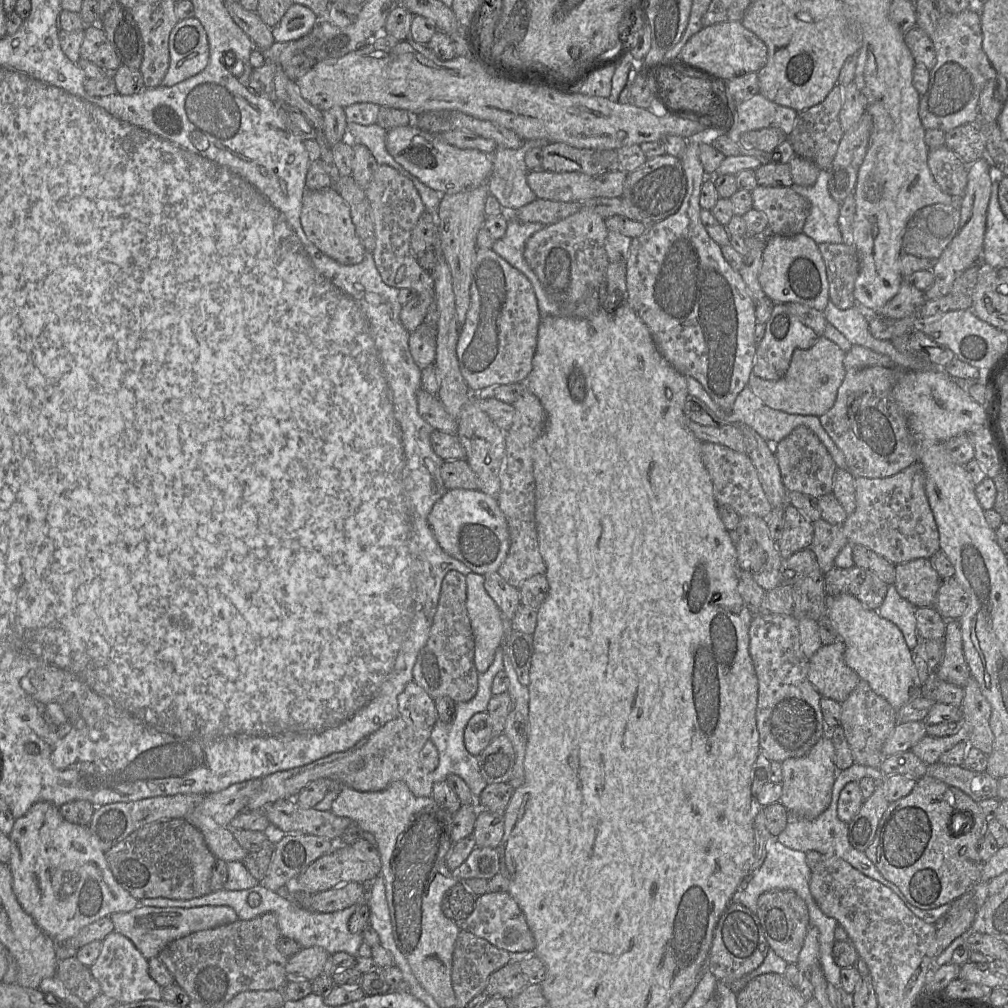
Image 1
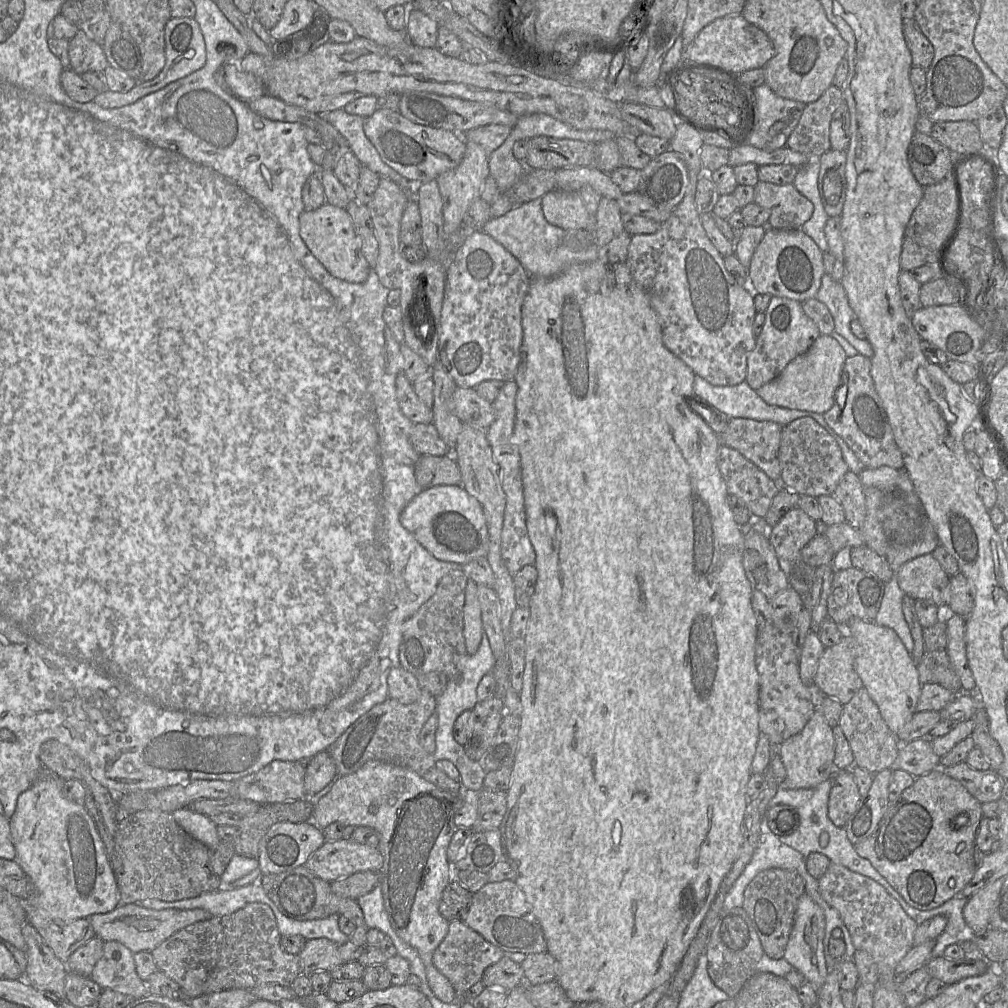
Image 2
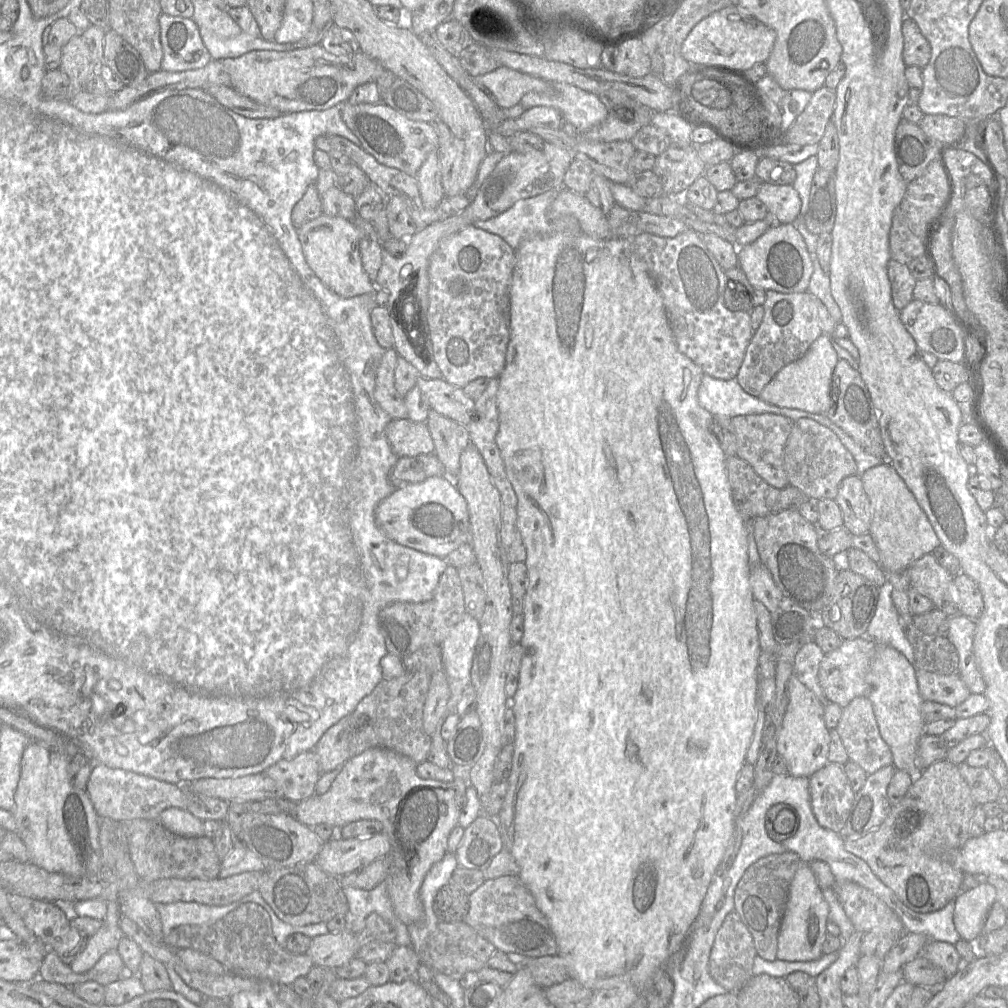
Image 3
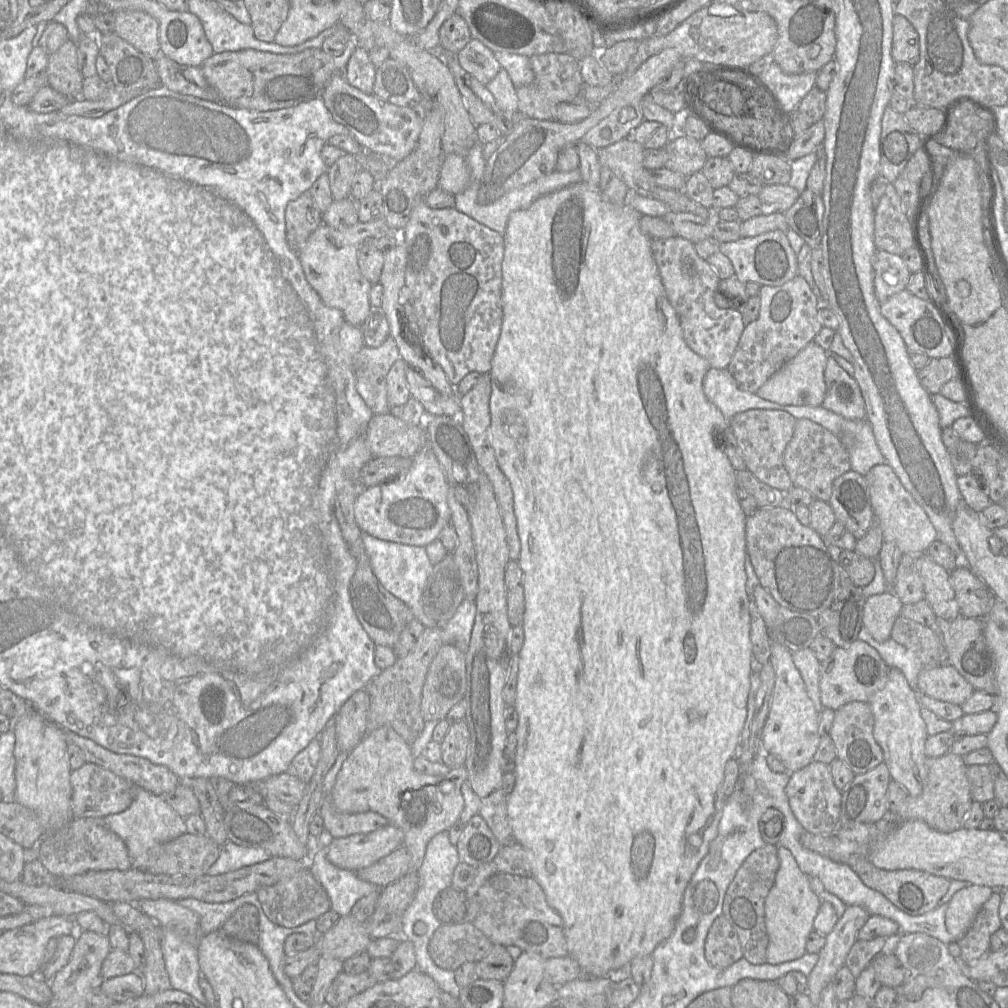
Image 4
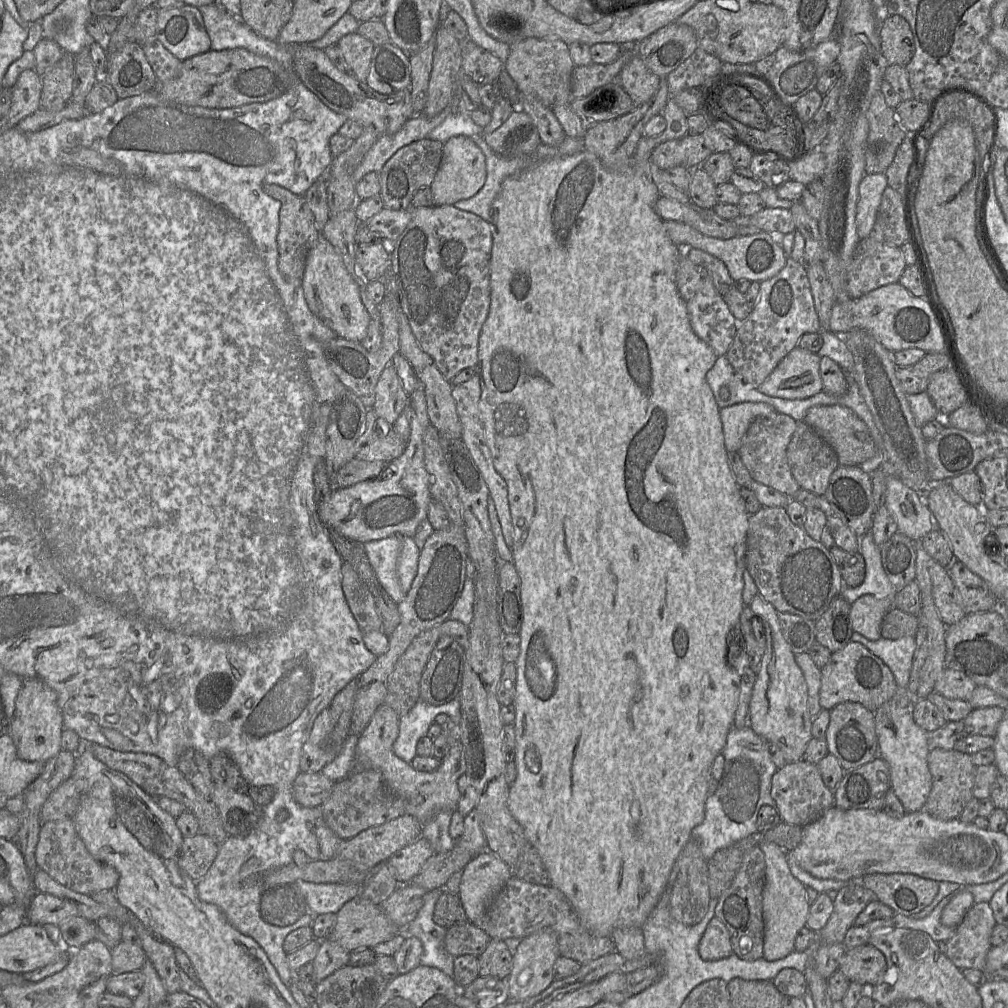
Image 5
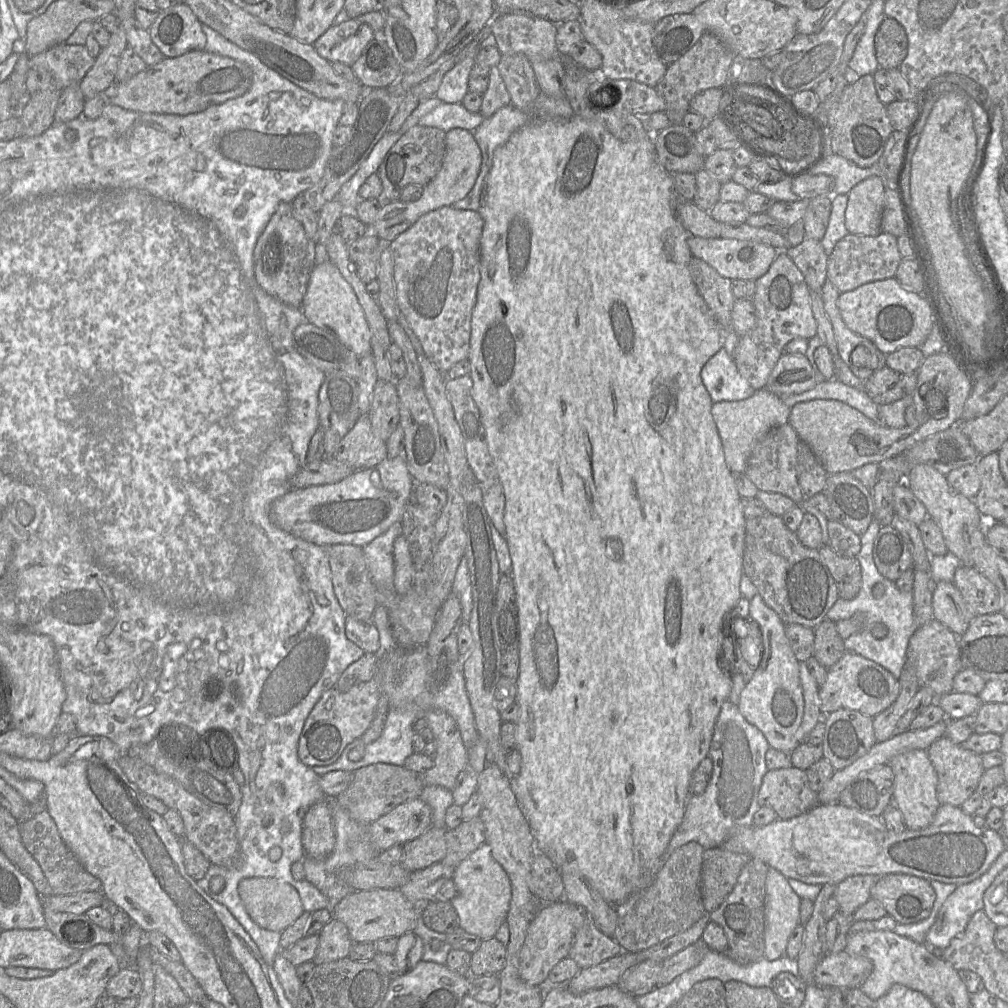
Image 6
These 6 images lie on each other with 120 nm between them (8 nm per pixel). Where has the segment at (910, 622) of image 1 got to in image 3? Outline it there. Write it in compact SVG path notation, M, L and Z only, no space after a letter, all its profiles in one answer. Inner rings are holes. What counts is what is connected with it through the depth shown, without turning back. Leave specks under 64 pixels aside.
M886 580L879 587L876 611L866 631L866 637L876 644L893 647L914 665L914 653L901 625L901 619L893 604L892 584Z

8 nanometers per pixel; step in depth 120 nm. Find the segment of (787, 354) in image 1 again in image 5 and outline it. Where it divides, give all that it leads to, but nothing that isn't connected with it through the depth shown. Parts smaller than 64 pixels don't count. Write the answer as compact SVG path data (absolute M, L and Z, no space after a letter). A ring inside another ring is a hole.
M789 257L785 266L774 277L760 282L758 301L749 316L739 323L733 342L725 356L743 381L756 389L771 374L779 362L796 347L802 335L819 333L820 330L820 323L807 278L806 265Z

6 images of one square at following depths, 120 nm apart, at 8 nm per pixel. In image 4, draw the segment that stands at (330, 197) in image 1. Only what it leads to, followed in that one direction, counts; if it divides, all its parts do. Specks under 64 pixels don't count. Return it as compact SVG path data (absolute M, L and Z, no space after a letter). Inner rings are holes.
M383 218L358 222L353 226L336 229L321 224L308 238L299 253L306 280L329 307L340 310L347 322L361 327L370 311L372 284L361 274L358 252L368 238L394 233Z

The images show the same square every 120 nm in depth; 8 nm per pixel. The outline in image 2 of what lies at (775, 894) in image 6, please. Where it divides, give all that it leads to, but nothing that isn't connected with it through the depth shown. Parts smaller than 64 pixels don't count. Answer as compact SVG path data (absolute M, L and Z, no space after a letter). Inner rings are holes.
M803 893L797 903L797 907L795 910L795 914L794 914L794 923L793 923L793 927L789 936L789 940L787 942L787 946L785 949L785 953L784 953L784 959L786 961L788 961L794 969L796 969L798 972L800 972L804 978L806 979L806 981L810 982L816 989L817 989L817 997L818 997L818 989L824 984L826 977L828 975L828 968L826 965L826 960L825 960L825 954L824 954L824 944L823 944L823 939L824 939L824 935L825 935L825 917L824 917L824 913L822 911L822 909L806 894Z

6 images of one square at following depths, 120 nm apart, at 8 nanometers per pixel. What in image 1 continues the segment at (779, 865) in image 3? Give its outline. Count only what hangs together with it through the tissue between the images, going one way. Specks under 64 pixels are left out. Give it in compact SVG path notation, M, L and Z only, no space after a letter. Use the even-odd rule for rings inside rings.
M773 889L759 896L756 916L769 948L788 964L795 964L810 925L808 908L804 900L792 890Z

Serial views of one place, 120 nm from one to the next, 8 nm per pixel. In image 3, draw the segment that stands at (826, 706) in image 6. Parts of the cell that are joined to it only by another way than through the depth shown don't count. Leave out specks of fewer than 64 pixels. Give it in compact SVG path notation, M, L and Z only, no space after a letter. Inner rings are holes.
M868 637L843 640L838 648L824 654L818 680L828 702L846 707L854 698L867 696L866 676L876 652L876 642Z

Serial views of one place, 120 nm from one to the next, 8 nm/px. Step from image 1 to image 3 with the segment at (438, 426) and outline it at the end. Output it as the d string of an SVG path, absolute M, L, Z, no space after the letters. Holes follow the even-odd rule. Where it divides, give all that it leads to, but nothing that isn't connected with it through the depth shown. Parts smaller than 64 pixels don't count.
M387 349L381 357L377 373L374 396L381 408L393 419L408 419L405 397L395 388L395 369L398 354Z

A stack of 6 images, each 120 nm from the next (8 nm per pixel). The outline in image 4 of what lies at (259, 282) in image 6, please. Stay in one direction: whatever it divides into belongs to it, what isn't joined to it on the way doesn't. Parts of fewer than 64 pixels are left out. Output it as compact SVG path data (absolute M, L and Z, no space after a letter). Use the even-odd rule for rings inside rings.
M309 191L290 201L285 210L286 239L289 247L300 253L310 235L322 224L321 213Z

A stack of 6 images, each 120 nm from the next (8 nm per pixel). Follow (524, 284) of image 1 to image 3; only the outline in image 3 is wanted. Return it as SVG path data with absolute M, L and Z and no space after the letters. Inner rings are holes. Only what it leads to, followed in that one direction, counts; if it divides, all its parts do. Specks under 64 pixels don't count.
M474 225L443 239L430 258L428 308L423 317L417 307L416 321L426 325L434 360L449 384L463 388L480 377L499 378L504 370L510 339L510 287L515 262L515 250L501 237Z

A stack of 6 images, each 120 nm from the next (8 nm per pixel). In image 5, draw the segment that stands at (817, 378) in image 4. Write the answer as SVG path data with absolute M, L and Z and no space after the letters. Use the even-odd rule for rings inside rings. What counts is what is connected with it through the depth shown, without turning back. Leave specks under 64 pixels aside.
M795 347L756 389L771 397L789 400L809 398L823 390L820 360L816 353Z

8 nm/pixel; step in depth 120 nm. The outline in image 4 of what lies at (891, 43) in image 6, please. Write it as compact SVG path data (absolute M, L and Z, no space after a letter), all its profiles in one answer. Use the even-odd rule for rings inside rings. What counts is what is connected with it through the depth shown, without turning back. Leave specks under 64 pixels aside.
M895 14L893 18L893 38L891 55L895 63L905 62L915 65L920 58L919 36L909 20Z

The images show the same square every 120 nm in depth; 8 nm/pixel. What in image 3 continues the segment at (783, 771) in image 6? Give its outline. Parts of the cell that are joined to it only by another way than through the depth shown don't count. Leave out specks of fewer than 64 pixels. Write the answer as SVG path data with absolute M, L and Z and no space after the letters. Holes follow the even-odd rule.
M827 763L808 779L811 807L818 823L841 832L855 797L843 765Z

